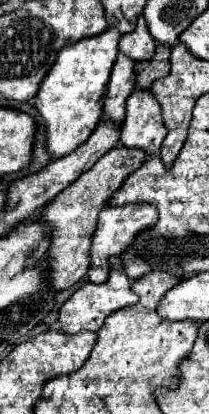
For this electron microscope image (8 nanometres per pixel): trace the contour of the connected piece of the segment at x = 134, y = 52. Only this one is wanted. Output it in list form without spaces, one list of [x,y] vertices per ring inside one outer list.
[[[139,16],[137,28],[131,34],[123,34],[119,40],[119,50],[137,62],[151,60],[151,56],[155,54],[155,46],[157,46],[157,42],[149,34],[147,22],[143,16]]]

